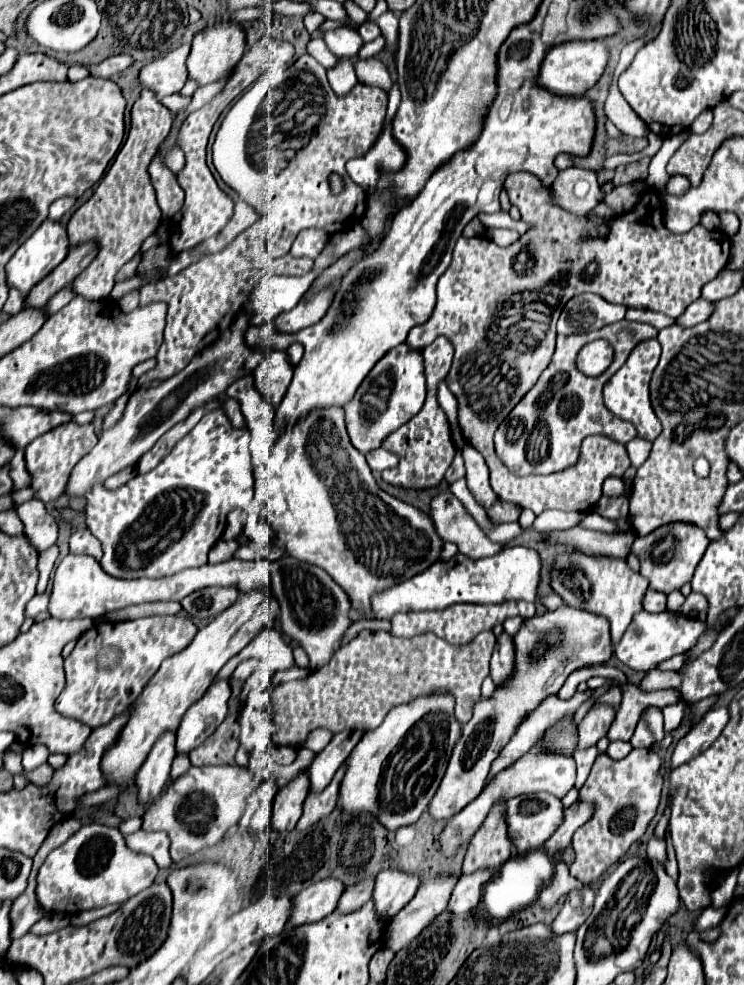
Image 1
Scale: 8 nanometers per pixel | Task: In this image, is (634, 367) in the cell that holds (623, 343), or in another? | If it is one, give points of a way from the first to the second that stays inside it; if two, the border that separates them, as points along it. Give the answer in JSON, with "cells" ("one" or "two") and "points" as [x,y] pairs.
{"cells":"two","points":[[630,422],[615,416],[606,407],[603,400],[603,388],[618,372],[618,369],[626,363],[636,345],[642,344],[642,341],[657,338]]}

